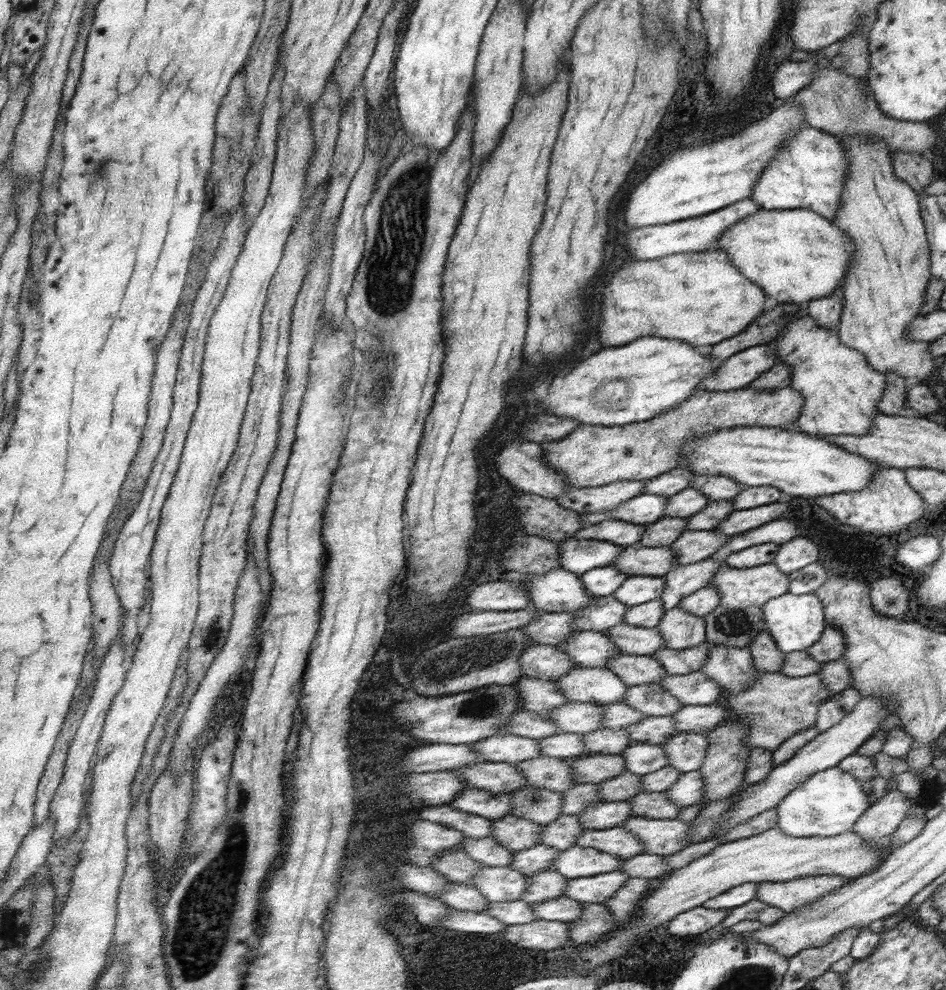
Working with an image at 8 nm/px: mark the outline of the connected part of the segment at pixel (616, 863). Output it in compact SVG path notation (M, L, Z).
M576 845L560 851L553 868L567 879L576 879L620 871L621 866L622 859L613 854Z

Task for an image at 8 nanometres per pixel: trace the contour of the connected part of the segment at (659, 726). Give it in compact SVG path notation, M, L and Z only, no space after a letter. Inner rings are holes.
M650 716L634 726L626 726L624 731L636 743L664 745L677 732L676 719L671 716Z

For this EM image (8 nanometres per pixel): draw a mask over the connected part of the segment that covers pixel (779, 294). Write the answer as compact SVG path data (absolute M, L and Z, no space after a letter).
M809 209L797 210L765 210L734 222L732 226L718 238L716 249L729 254L733 265L746 274L752 283L757 283L767 295L779 303L806 304L818 298L826 298L841 288L849 272L849 261L856 247L850 236L846 234L824 215L815 214Z

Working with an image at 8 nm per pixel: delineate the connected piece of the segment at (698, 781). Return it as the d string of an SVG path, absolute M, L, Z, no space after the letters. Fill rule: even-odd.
M700 771L681 773L680 778L666 790L670 801L678 806L694 806L706 800L706 787Z

